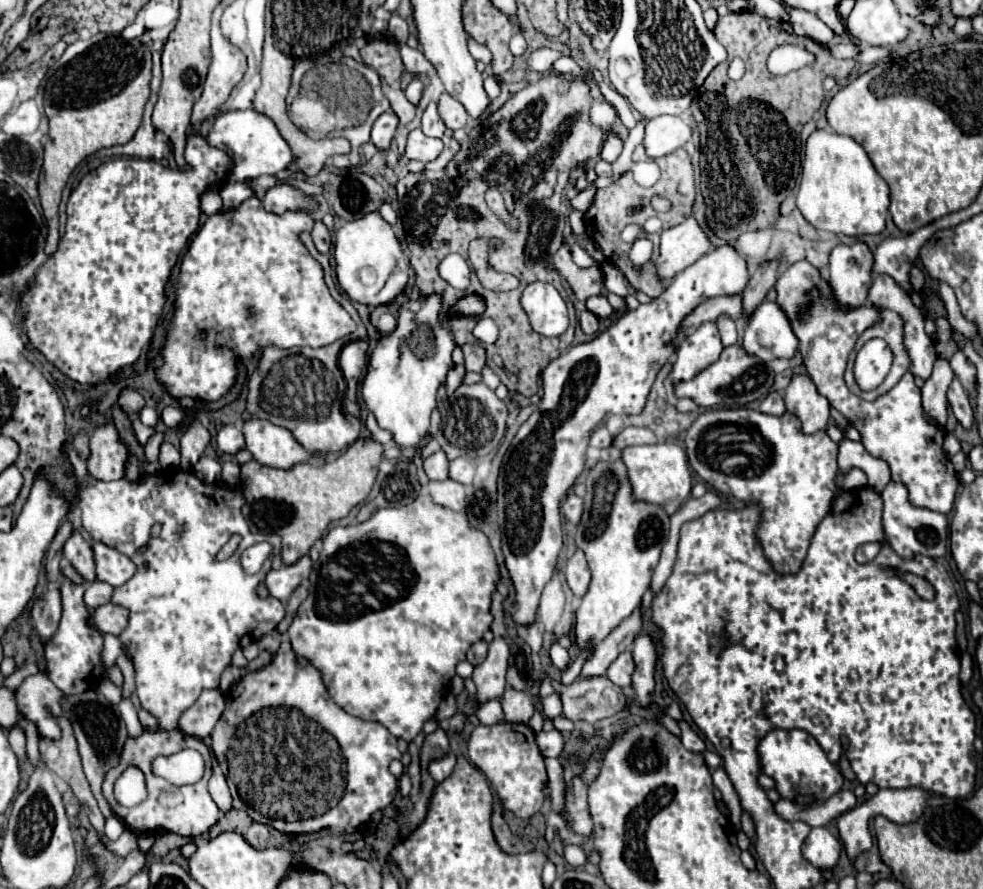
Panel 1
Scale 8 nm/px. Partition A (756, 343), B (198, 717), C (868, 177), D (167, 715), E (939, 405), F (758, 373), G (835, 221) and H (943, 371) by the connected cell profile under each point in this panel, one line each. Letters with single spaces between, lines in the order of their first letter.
A
B
C G
D
E H
F

